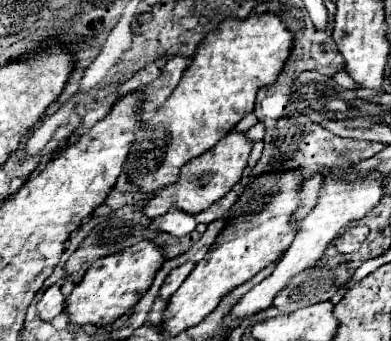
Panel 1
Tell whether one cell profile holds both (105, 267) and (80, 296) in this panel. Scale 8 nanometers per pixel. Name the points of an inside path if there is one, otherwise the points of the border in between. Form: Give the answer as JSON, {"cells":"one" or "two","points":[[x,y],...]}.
{"cells":"one","points":[[94,281]]}

